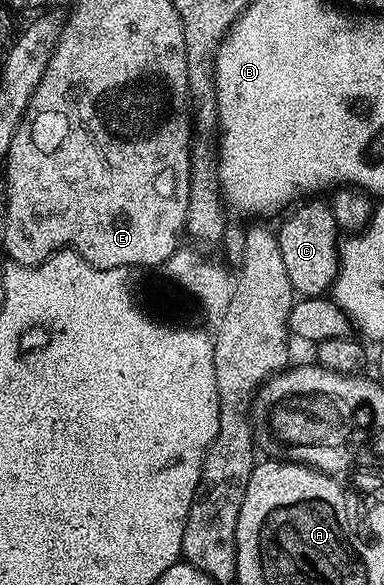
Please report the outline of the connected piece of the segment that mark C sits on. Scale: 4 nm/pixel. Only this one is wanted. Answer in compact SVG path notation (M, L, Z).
M308 199L297 204L292 211L281 223L280 229L275 230L286 266L286 275L290 275L292 288L300 297L327 294L340 274L340 247L332 206L324 199Z

